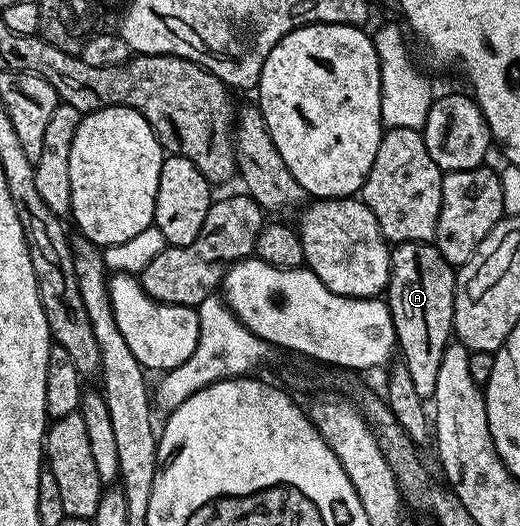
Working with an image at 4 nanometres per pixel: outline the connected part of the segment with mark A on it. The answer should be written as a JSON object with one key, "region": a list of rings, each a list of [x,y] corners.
{"region":[[[434,242],[401,243],[391,253],[391,277],[385,292],[385,302],[391,308],[395,341],[401,361],[408,367],[413,379],[413,386],[424,400],[430,400],[437,387],[437,368],[441,365],[441,357],[453,337],[455,322],[455,276],[456,268],[451,266],[445,257],[435,248]]]}

